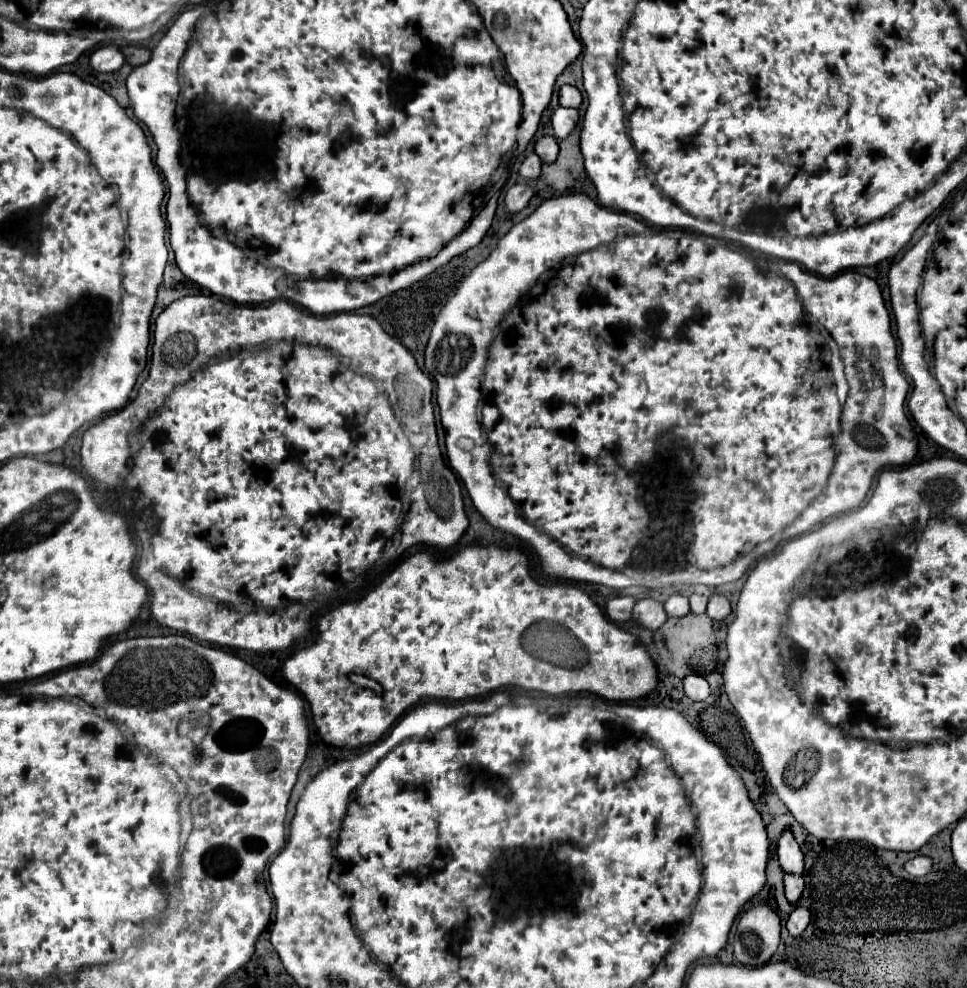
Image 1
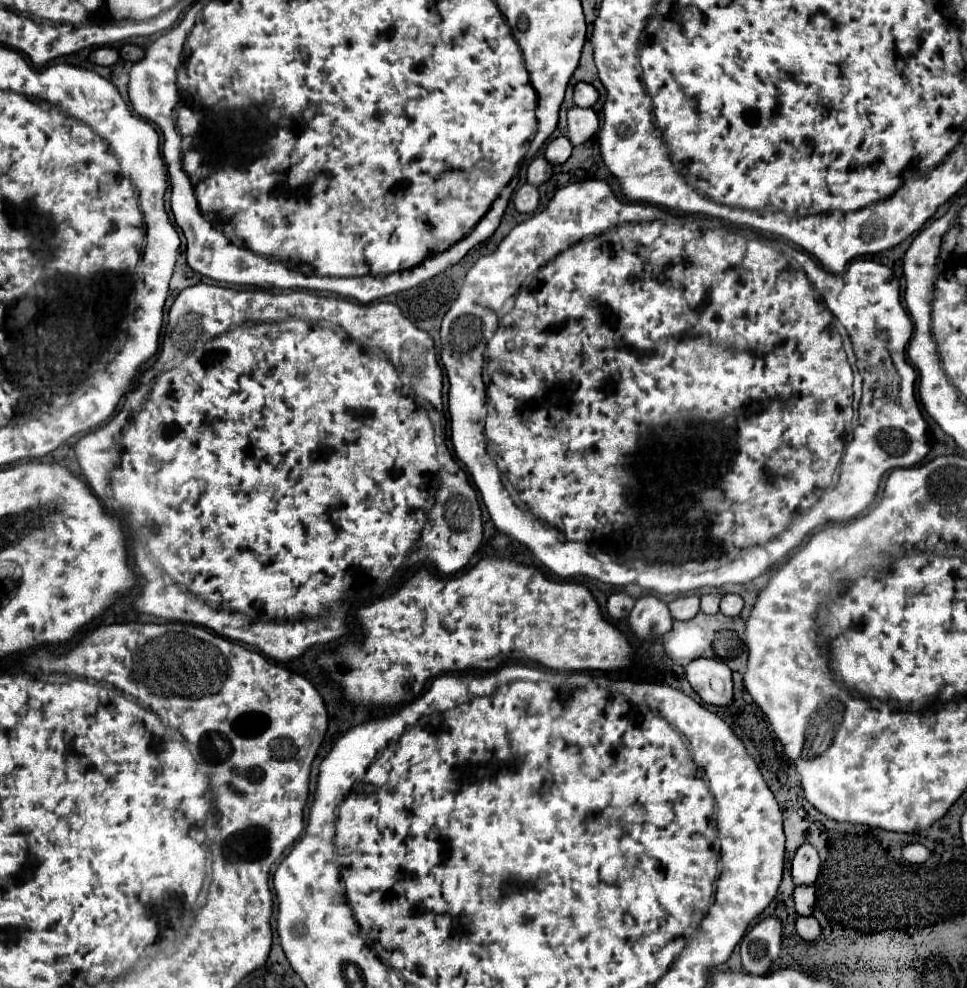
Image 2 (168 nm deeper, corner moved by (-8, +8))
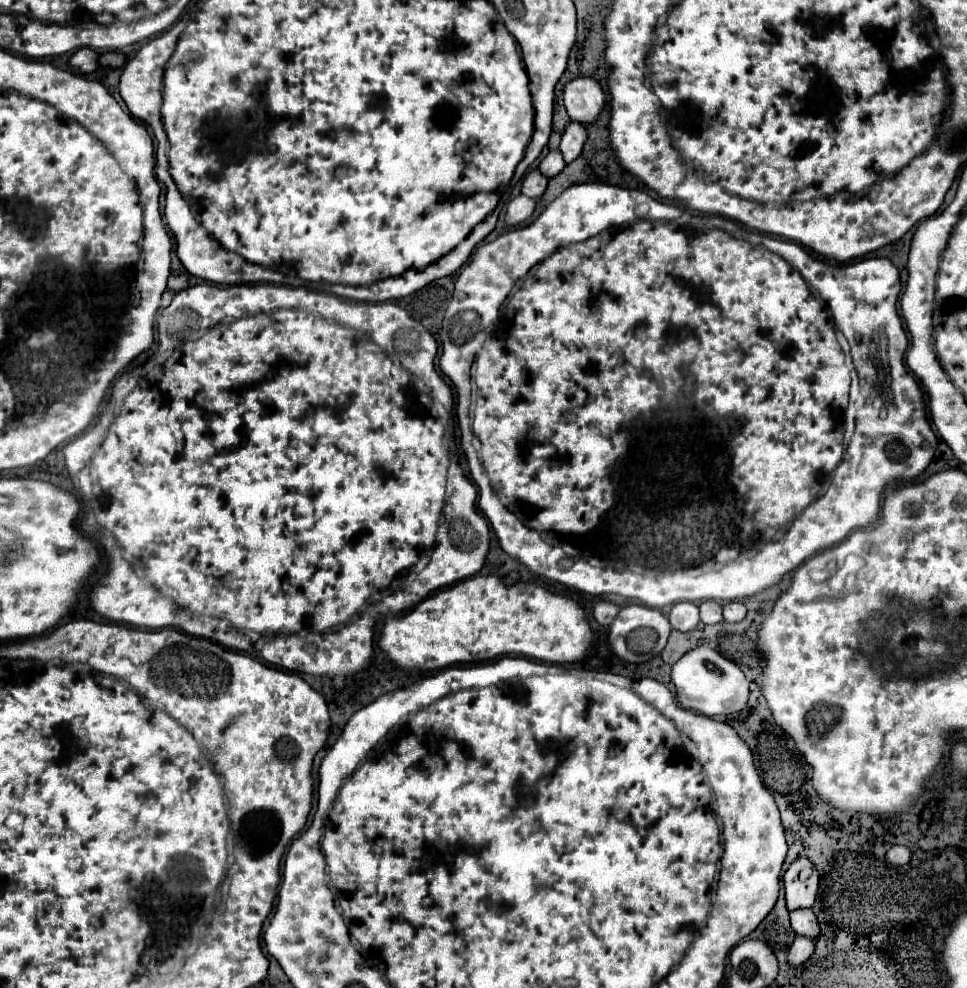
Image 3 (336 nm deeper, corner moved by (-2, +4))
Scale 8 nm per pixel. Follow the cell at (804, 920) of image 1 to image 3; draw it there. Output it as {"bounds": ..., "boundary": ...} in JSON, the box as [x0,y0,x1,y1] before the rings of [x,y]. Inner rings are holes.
{"bounds":[788,937,814,967],"boundary":[[[796,937],[790,947],[790,953],[788,953],[788,963],[792,967],[798,967],[804,961],[808,961],[812,953],[814,953],[814,941],[808,937]]]}

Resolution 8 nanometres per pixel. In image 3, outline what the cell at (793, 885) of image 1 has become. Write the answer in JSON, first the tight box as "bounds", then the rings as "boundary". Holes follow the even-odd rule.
{"bounds":[790,909,820,939],"boundary":[[[812,909],[792,911],[790,913],[790,921],[792,921],[792,929],[796,931],[796,935],[818,939],[820,927],[818,927],[818,921],[816,921],[816,915],[812,913]]]}

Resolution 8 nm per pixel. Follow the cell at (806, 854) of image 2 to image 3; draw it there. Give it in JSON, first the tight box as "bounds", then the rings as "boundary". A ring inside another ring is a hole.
{"bounds":[784,857,818,911],"boundary":[[[804,857],[796,859],[784,873],[784,889],[788,911],[812,907],[818,891],[818,871],[814,863]]]}

